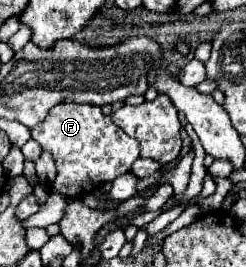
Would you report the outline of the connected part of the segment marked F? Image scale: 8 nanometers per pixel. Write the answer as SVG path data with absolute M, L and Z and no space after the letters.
M58 104L54 106L46 120L32 128L32 138L50 152L58 176L52 182L50 190L64 194L66 198L78 198L90 194L106 182L112 182L116 176L128 172L134 160L140 156L140 148L132 136L122 128L116 128L110 116L104 116L100 106L94 104Z

